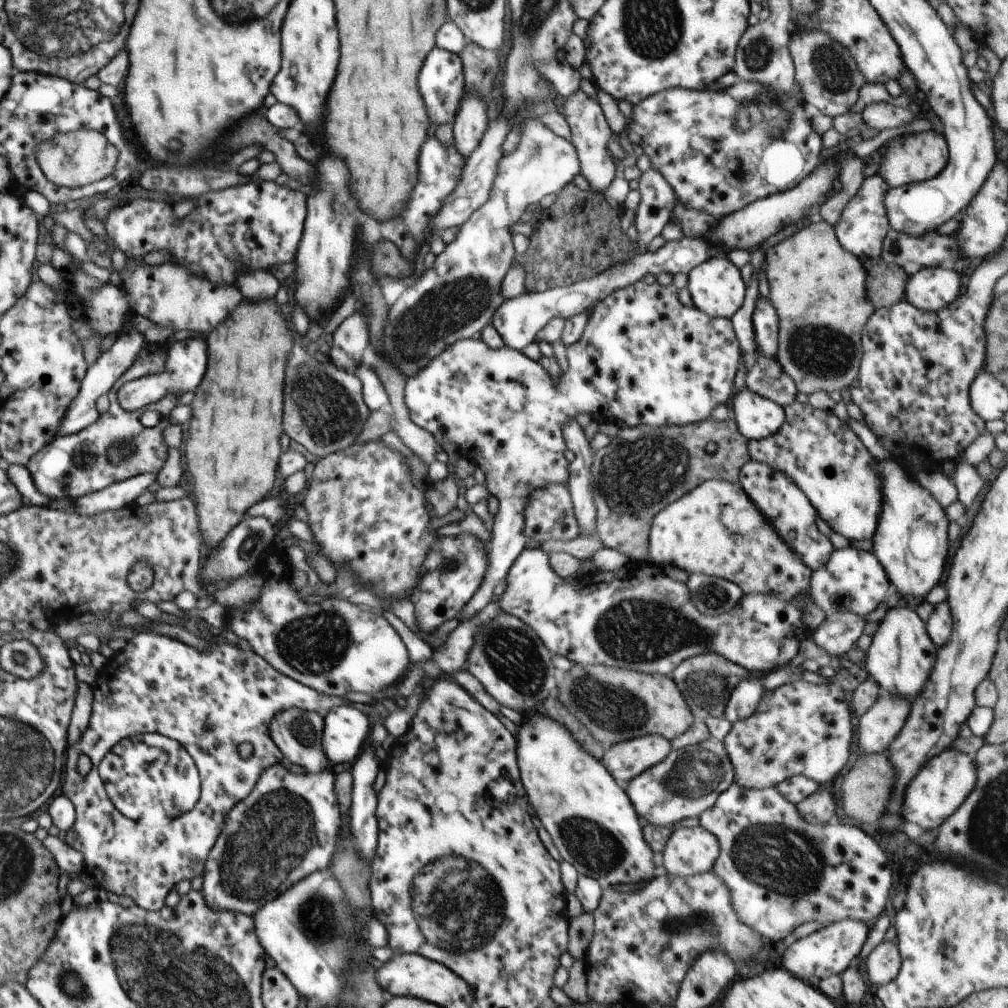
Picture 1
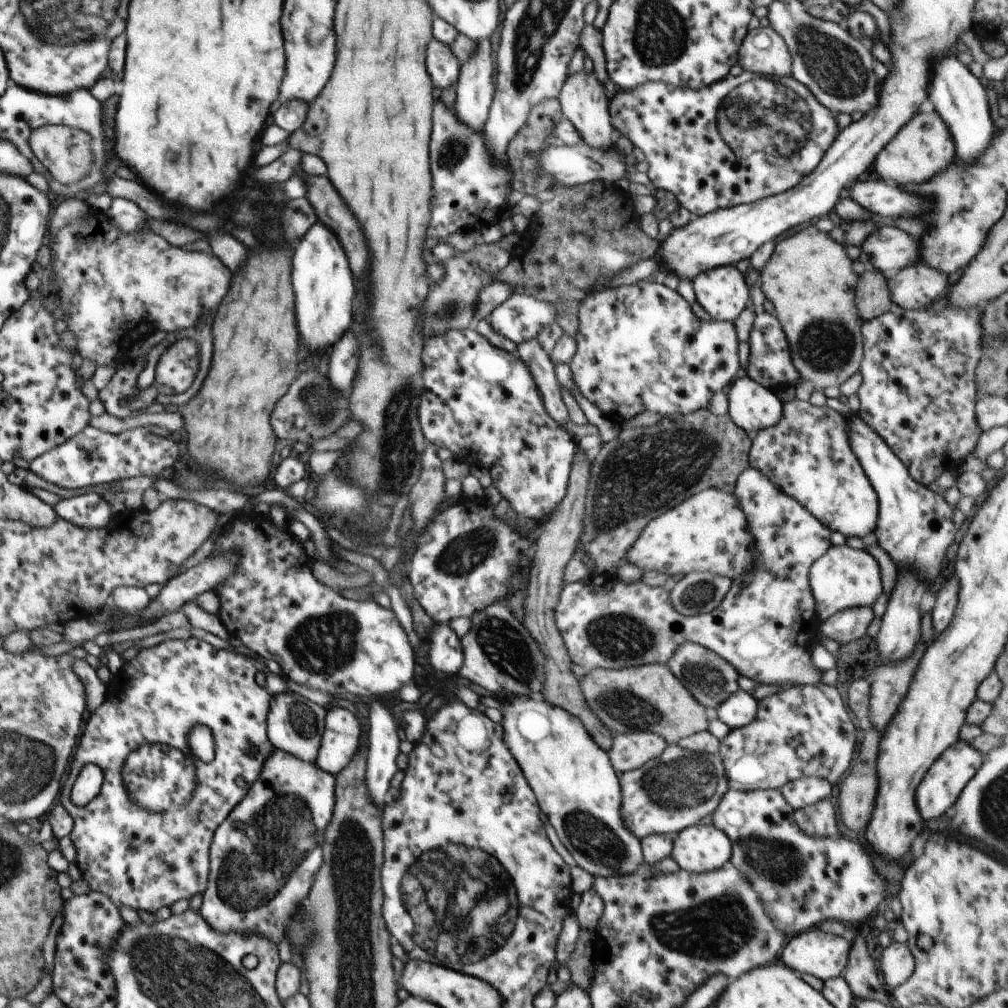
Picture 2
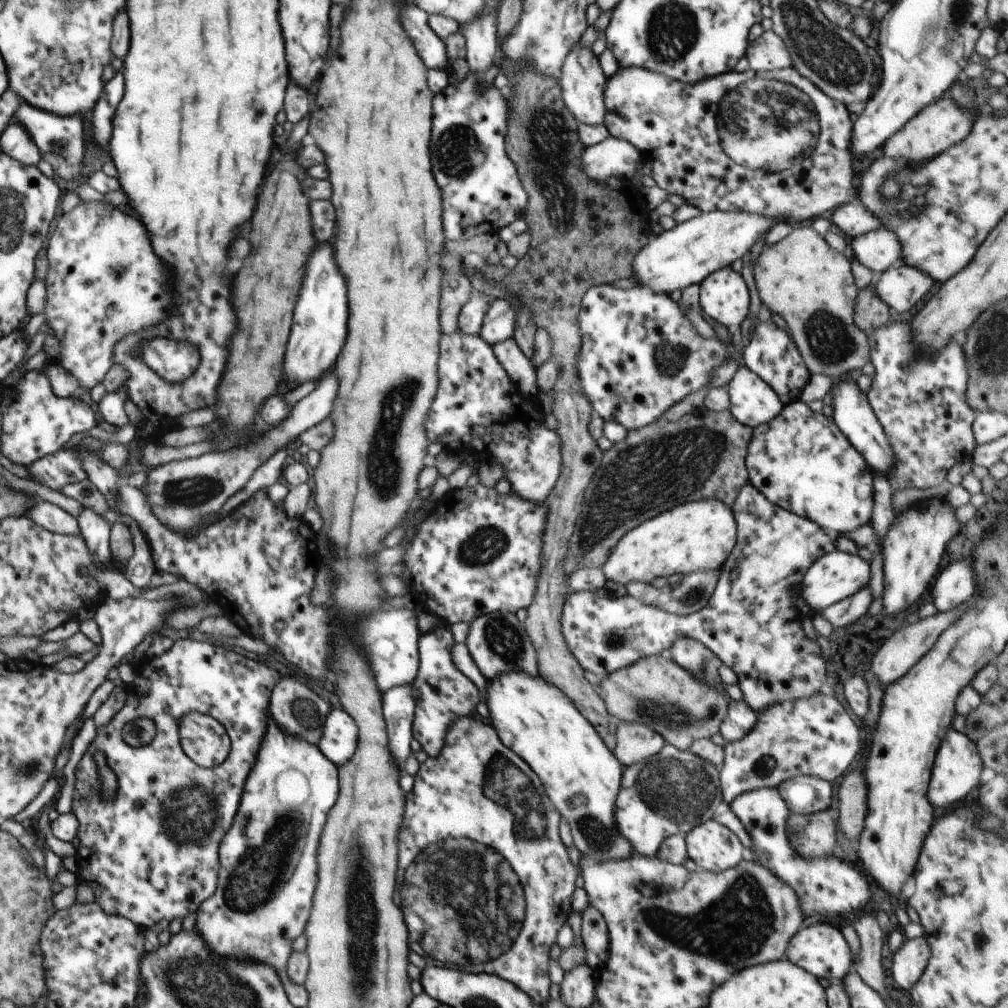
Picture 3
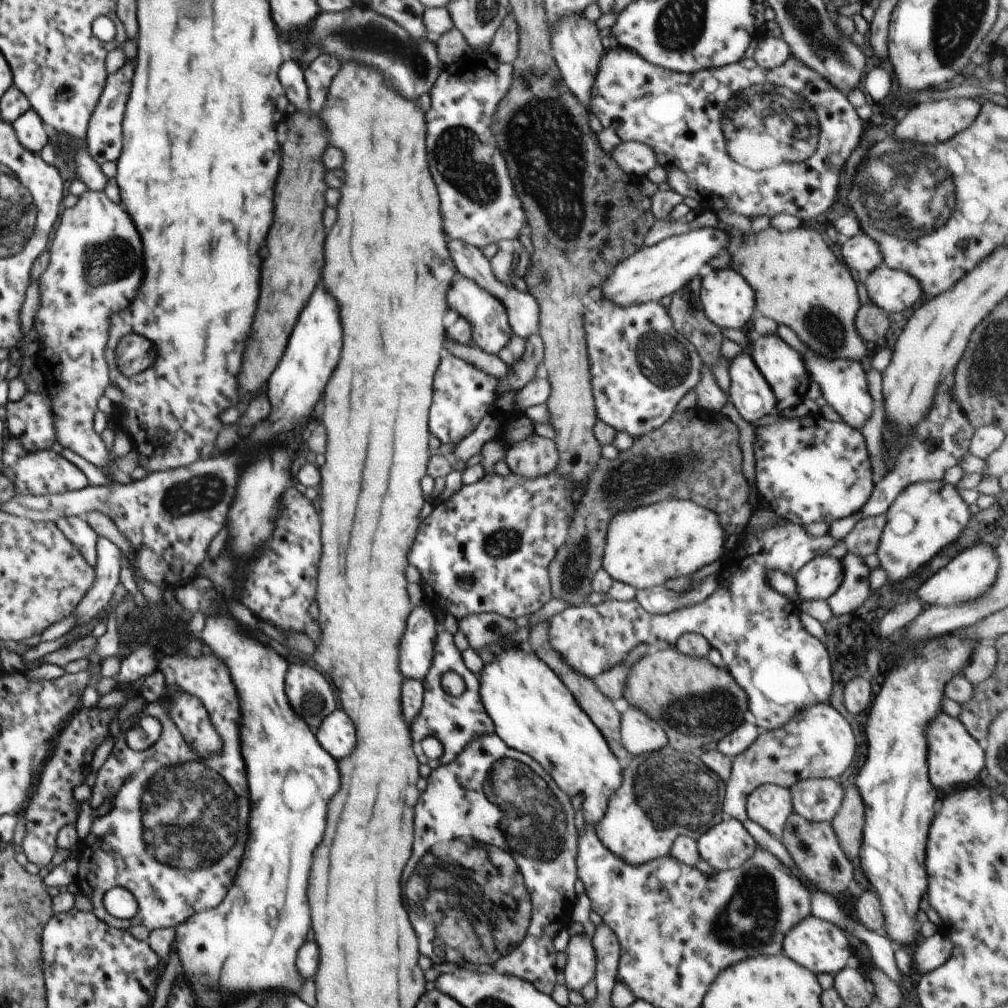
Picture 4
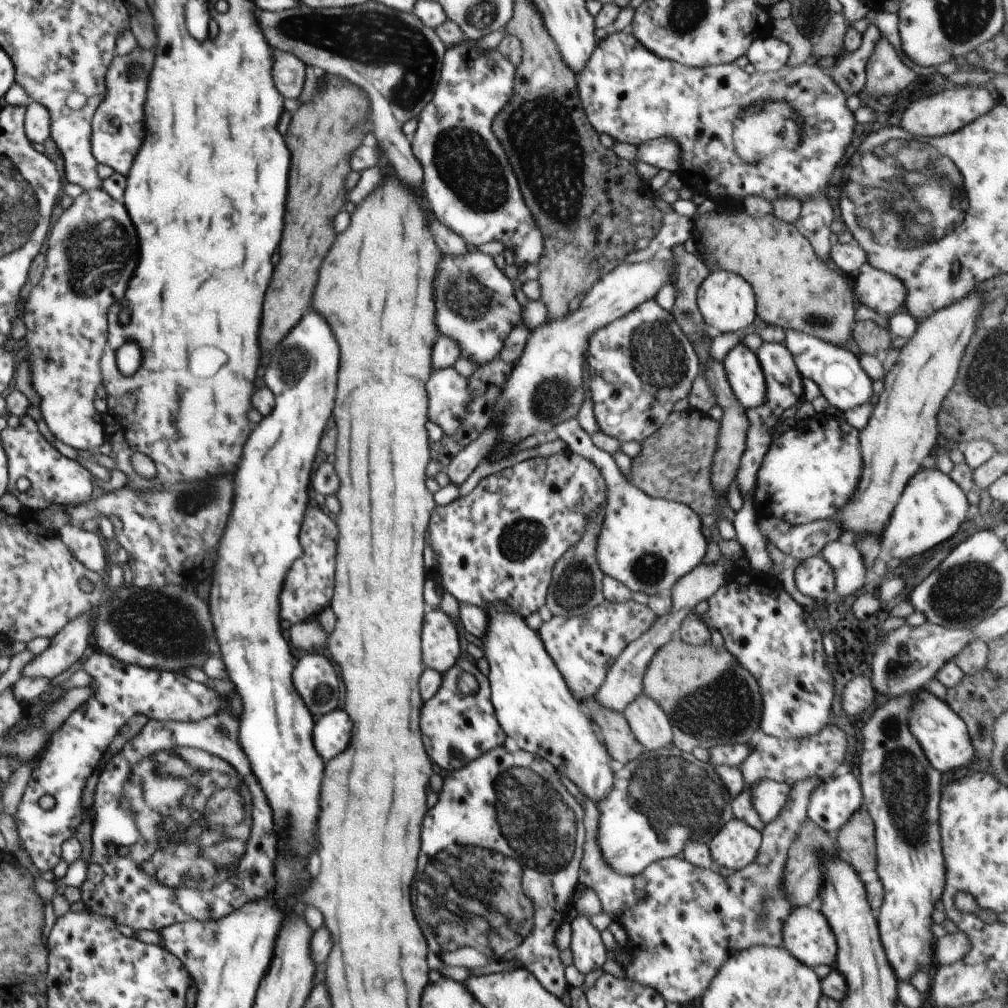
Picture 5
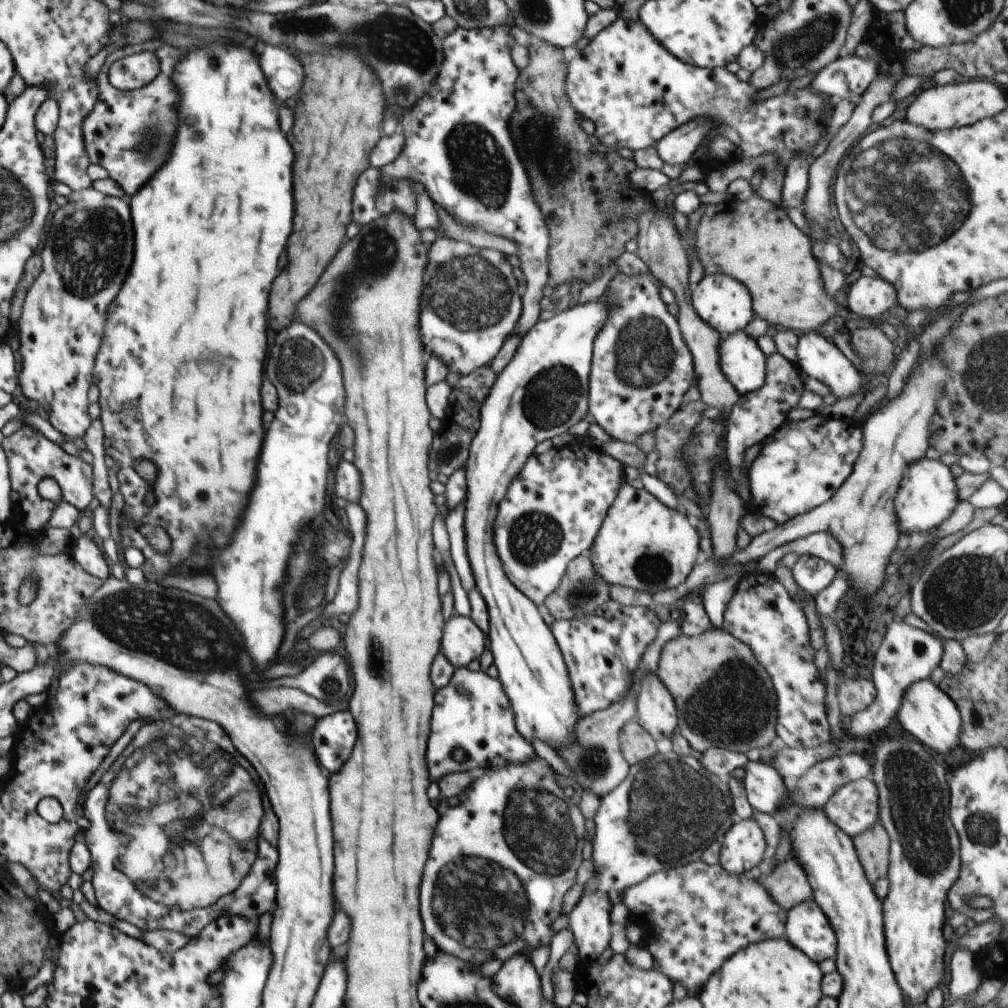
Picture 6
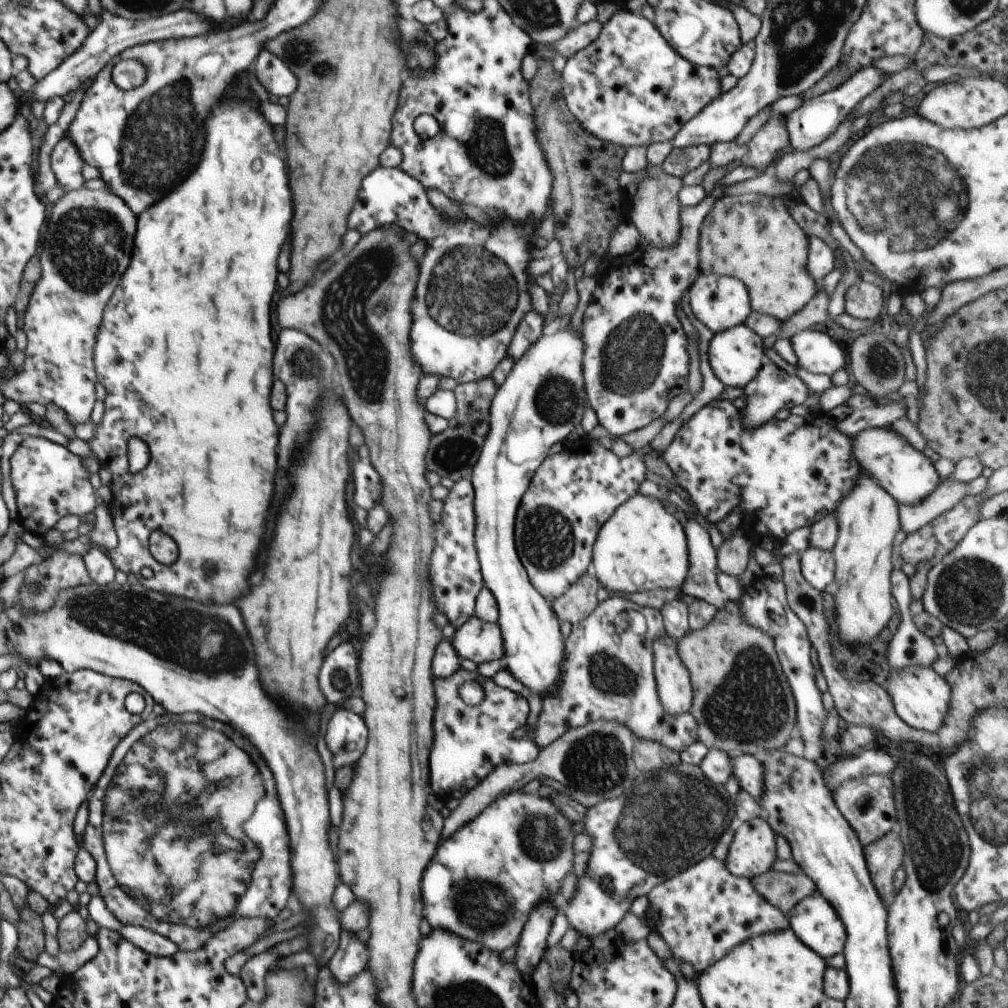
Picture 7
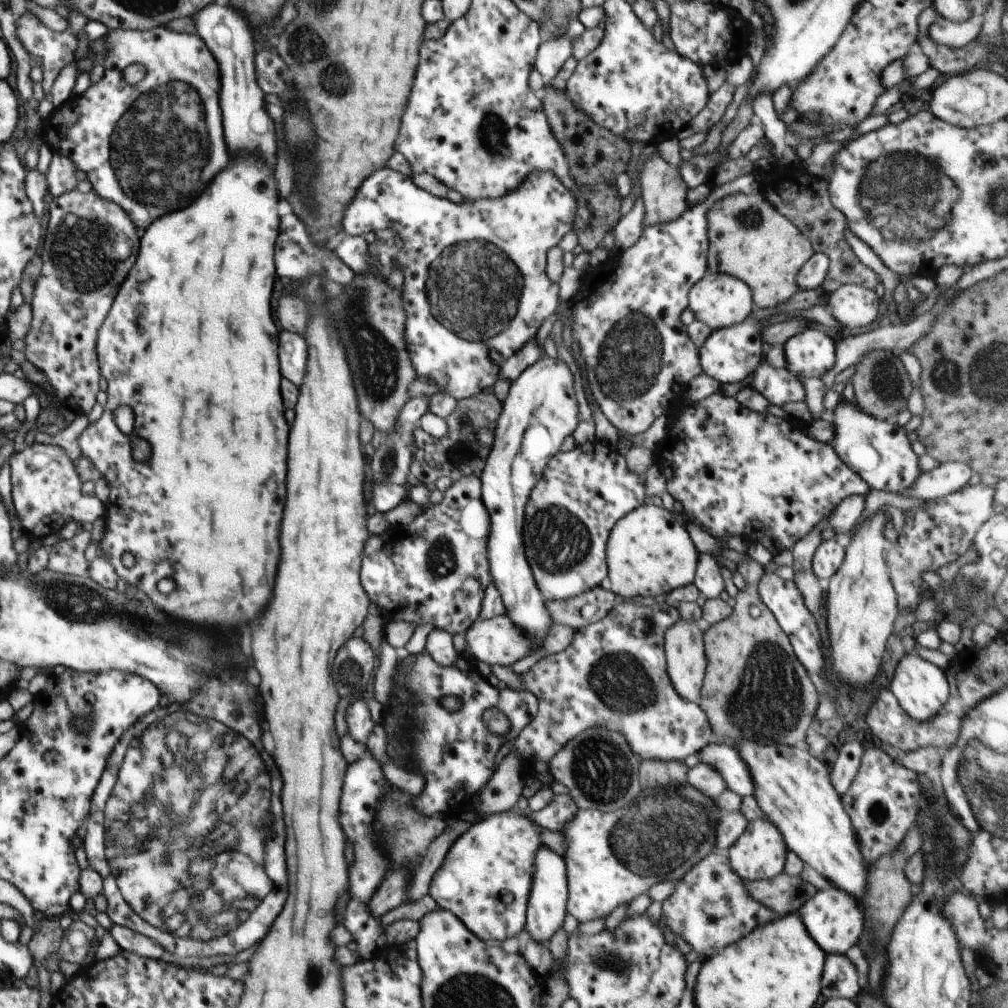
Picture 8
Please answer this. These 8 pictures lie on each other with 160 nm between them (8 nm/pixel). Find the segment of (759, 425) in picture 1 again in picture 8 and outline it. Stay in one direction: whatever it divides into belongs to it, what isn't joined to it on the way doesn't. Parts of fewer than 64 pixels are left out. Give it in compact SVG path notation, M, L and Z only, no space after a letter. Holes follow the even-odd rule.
M750 318L744 322L713 330L706 342L699 348L699 359L703 372L719 383L742 382L750 374L754 374L762 360L763 336L758 325Z

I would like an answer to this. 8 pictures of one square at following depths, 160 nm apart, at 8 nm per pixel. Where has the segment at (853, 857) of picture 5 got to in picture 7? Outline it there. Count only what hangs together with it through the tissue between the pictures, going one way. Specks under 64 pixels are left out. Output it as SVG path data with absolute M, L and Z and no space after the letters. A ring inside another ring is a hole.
M898 829L863 847L872 882L884 903L896 898L898 889L893 883L896 870L903 864L905 846Z

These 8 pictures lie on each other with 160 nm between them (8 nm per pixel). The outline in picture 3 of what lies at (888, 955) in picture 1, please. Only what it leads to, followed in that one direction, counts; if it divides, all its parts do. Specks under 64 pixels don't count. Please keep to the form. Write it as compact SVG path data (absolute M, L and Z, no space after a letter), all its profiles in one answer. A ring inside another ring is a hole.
M924 936L905 938L900 949L889 955L891 962L886 965L890 967L895 990L909 991L925 973L930 957L931 948Z

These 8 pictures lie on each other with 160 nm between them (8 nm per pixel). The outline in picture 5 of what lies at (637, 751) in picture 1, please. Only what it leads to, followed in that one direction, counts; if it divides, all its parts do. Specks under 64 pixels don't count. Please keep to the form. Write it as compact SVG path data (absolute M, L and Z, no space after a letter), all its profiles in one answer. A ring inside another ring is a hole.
M640 693L628 706L623 710L632 732L635 737L642 743L646 752L652 751L659 753L662 747L668 747L673 742L673 729L669 716L665 710L653 699L644 693Z

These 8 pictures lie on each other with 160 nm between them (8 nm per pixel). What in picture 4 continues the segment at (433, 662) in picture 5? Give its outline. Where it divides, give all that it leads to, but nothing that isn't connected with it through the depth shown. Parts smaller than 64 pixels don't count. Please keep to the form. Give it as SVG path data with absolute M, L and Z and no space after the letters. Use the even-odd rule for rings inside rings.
M426 606L414 608L400 644L400 668L406 678L423 680L433 665L437 630L441 626Z

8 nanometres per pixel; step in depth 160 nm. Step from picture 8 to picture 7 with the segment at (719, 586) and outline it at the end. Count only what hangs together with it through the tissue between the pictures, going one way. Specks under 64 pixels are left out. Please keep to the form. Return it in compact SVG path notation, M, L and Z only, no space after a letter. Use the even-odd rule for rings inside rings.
M688 518L684 530L689 548L689 569L680 587L682 594L688 600L702 599L721 610L728 599L716 582L717 550L710 541L706 525Z

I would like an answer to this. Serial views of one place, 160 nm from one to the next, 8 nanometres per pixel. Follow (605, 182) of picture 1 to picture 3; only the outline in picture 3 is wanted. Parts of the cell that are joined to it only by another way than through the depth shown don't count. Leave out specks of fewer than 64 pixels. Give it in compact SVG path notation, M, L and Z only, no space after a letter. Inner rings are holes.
M578 42L568 51L561 66L561 75L558 81L562 89L564 104L578 122L587 125L603 124L606 116L604 87L607 79L602 72L598 57L594 55L590 47L584 47Z

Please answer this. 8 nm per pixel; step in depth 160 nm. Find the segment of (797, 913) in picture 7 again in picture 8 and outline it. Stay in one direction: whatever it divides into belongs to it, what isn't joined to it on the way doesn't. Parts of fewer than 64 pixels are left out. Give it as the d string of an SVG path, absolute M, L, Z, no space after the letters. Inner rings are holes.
M834 885L826 887L807 900L798 914L806 925L810 936L822 947L826 954L838 953L844 955L852 945L856 945L863 931L865 914L860 902L849 892L836 888Z

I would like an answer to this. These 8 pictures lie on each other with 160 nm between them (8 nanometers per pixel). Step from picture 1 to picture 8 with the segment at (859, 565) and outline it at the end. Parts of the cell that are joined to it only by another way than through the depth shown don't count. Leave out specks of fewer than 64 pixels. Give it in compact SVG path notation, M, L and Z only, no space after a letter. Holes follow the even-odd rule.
M844 539L823 540L813 556L812 566L816 576L826 584L841 568L845 559Z

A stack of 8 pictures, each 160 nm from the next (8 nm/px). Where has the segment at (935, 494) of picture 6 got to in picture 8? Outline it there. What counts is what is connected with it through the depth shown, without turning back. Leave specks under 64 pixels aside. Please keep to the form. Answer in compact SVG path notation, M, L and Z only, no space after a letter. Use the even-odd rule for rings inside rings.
M843 397L834 408L833 414L835 431L829 443L840 460L868 483L870 490L900 493L914 484L922 470L919 467L919 456L912 450L904 427L896 422L870 416Z

